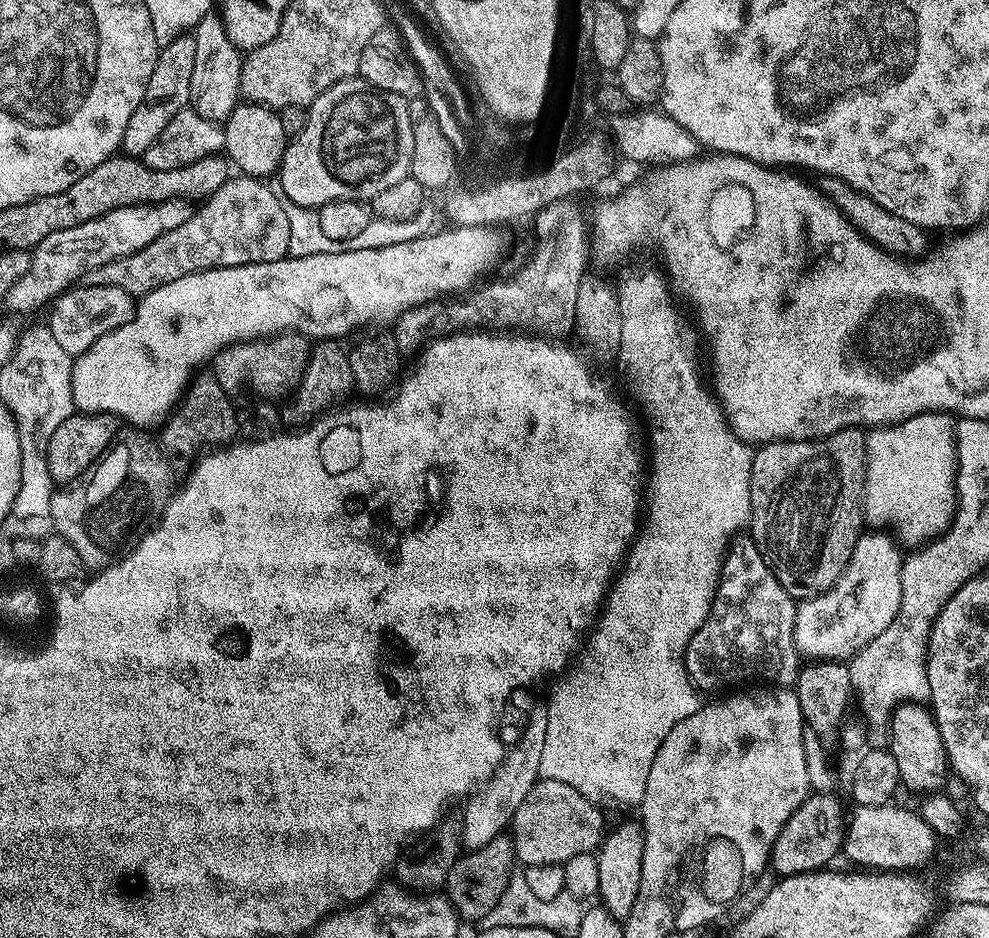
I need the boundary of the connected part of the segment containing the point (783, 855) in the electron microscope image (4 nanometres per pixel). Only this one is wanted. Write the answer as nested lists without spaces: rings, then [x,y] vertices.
[[[815,791],[809,793],[802,806],[790,816],[786,826],[779,832],[779,836],[775,840],[775,846],[772,847],[770,868],[771,871],[776,871],[775,875],[777,877],[796,876],[800,872],[815,872],[829,865],[826,863],[834,859],[836,854],[838,856],[841,853],[844,845],[844,836],[847,832],[847,821],[846,812],[844,816],[844,808],[838,797],[837,793],[830,792]]]

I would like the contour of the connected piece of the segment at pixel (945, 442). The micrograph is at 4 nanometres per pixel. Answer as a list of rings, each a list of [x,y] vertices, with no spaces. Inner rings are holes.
[[[923,412],[867,433],[862,507],[869,529],[887,530],[901,545],[923,546],[951,528],[956,517],[956,424],[949,413]]]

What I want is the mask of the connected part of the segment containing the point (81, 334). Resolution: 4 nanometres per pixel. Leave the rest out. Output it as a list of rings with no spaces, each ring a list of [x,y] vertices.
[[[84,283],[56,297],[46,317],[48,329],[54,334],[55,340],[73,358],[90,350],[90,346],[94,346],[98,338],[110,334],[110,330],[125,324],[134,311],[134,297],[126,290],[113,284]]]

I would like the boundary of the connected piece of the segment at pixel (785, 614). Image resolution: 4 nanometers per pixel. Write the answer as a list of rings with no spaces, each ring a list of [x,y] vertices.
[[[751,538],[740,539],[729,544],[710,614],[684,651],[688,676],[702,690],[720,688],[723,684],[740,686],[745,682],[795,685],[796,673],[802,667],[794,634],[797,601],[774,578],[755,542]]]

